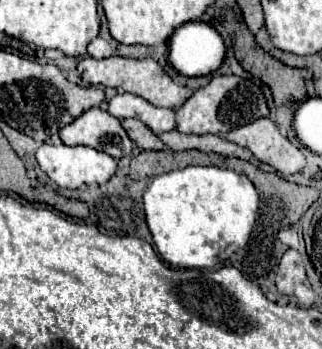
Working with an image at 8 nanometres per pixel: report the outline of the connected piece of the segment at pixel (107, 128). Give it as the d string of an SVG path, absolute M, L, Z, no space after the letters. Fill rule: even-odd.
M101 108L87 110L75 122L59 130L59 136L67 146L91 146L113 156L115 160L133 152L133 142L121 122Z

